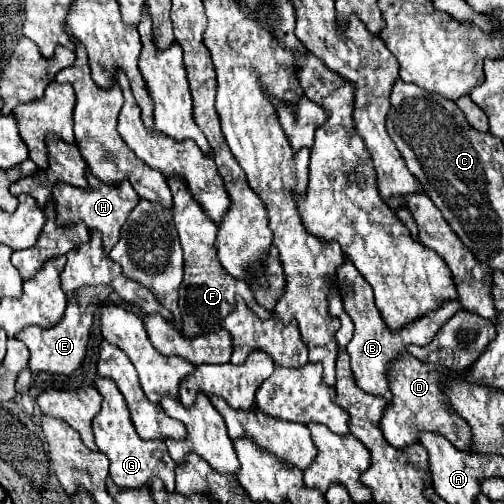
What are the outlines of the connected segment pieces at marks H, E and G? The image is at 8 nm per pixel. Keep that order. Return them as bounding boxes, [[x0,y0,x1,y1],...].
[[54,173,140,255],[16,287,110,377],[92,377,176,493]]

